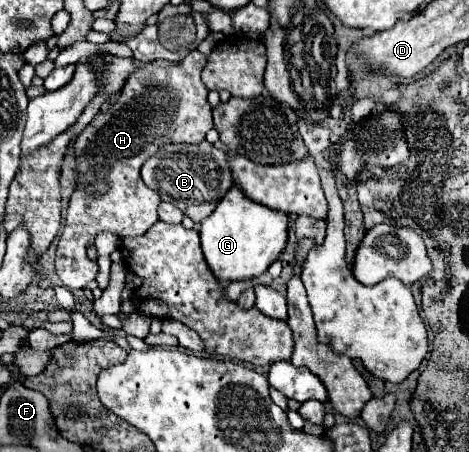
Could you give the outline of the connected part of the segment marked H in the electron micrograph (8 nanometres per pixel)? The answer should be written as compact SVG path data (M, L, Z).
M193 50L179 62L161 60L141 66L137 74L129 78L119 100L107 114L97 114L75 140L77 178L83 178L87 186L103 178L107 190L103 194L89 194L87 188L79 184L69 198L65 228L55 256L55 270L67 288L85 288L95 280L99 268L87 258L85 250L95 242L99 232L109 230L119 238L141 236L159 220L157 206L161 198L143 184L141 166L161 146L175 142L199 144L213 128L211 106L207 102L209 90L199 78L205 62L207 56Z

